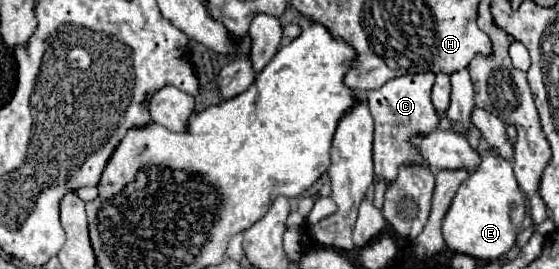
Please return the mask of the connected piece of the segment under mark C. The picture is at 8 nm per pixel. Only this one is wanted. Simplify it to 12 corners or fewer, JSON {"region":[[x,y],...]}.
{"region":[[434,73],[368,91],[374,183],[424,165],[410,135],[438,129]]}

